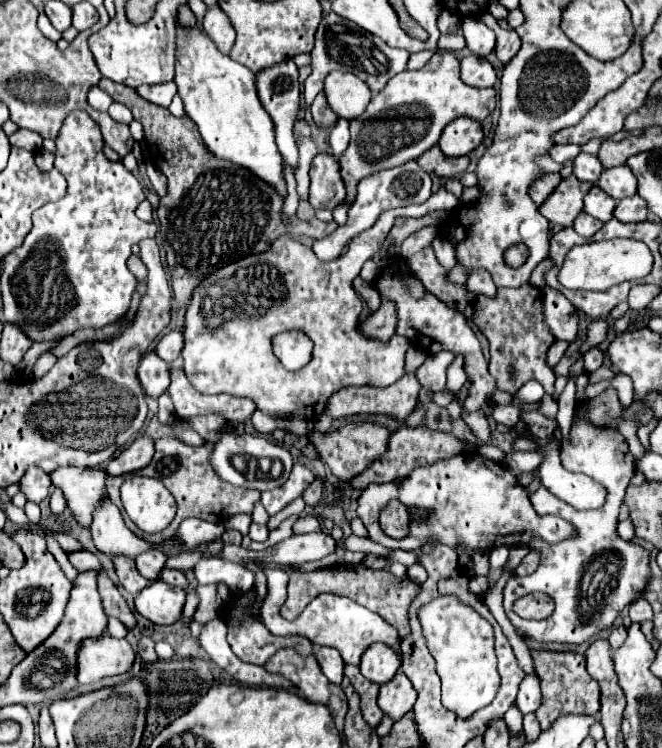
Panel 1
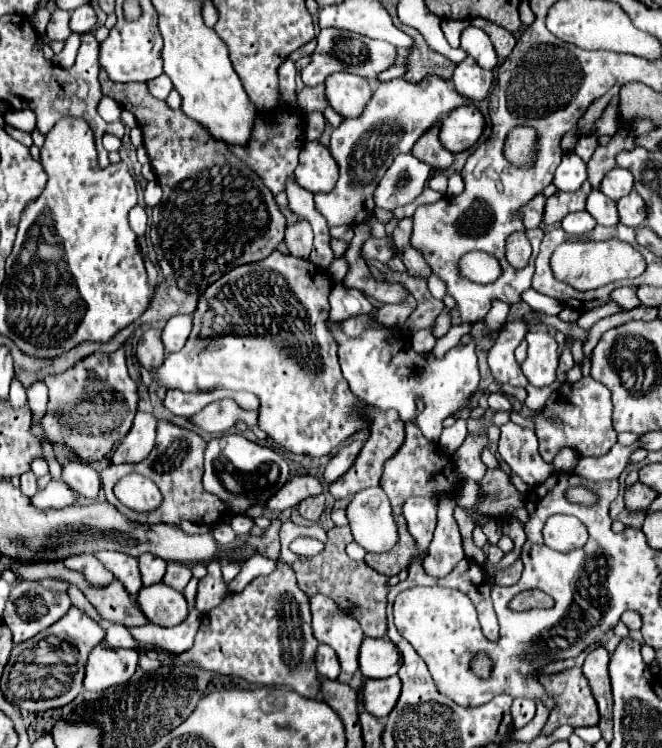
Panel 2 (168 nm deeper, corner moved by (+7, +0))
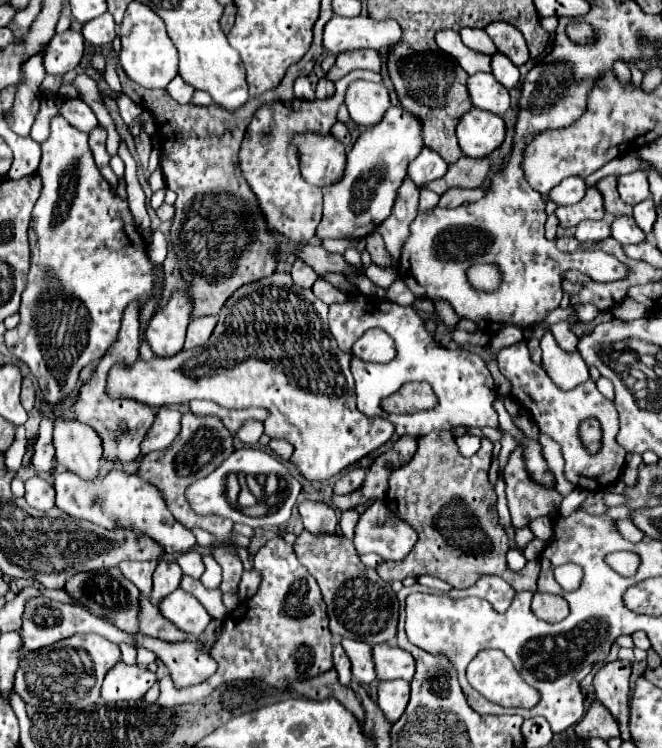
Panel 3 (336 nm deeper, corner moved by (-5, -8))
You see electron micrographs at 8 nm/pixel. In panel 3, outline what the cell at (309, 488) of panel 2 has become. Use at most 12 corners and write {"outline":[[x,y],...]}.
{"outline":[[304,500],[304,530],[334,534],[338,516],[332,506]]}

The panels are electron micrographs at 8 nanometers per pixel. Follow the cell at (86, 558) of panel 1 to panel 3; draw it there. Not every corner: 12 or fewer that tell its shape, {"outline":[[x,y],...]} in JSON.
{"outline":[[118,568],[80,572],[66,592],[138,634],[140,590]]}

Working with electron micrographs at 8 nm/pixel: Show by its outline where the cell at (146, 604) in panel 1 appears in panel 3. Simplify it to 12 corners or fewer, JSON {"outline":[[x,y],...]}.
{"outline":[[182,588],[158,606],[192,638],[210,622],[204,606]]}

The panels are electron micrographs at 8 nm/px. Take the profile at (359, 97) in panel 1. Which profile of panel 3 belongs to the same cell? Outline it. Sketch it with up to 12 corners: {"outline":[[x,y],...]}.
{"outline":[[356,80],[346,106],[360,126],[374,126],[390,108],[384,84]]}

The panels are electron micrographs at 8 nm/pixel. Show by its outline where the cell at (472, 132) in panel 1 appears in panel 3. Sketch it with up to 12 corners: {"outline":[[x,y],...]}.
{"outline":[[472,108],[456,134],[466,156],[482,158],[500,148],[500,116]]}

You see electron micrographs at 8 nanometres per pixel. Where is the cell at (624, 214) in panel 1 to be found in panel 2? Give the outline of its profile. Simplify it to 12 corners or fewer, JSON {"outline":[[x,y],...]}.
{"outline":[[636,190],[618,200],[620,222],[638,228],[646,206]]}

